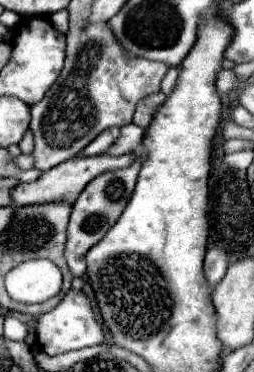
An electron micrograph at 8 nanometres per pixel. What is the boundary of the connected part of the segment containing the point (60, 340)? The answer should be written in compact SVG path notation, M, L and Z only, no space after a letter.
M71 288L51 312L43 314L41 320L37 320L37 342L42 351L49 356L59 356L59 354L79 350L85 346L103 344L105 334L107 334L107 330L103 324L97 322L91 300L87 298L87 294L83 290Z

